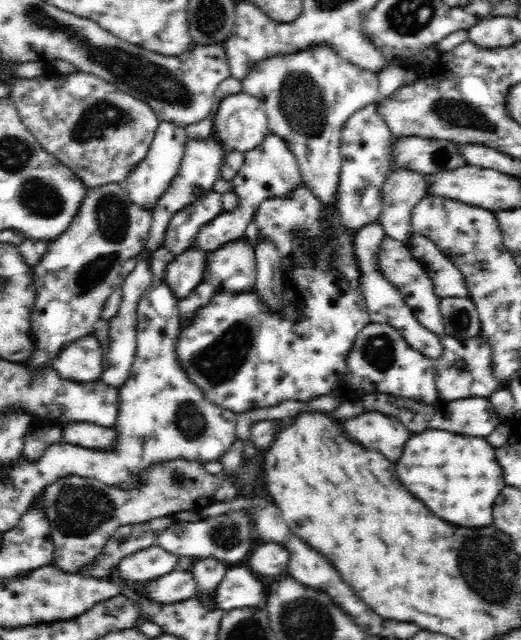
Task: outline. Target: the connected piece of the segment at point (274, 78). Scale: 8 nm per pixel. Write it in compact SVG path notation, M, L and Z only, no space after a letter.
M311 44L310 47L273 54L251 64L240 81L242 91L263 103L267 116L268 133L281 137L297 160L302 181L313 190L313 194L323 202L324 210L335 199L339 172L342 164L340 145L342 129L346 121L360 109L376 104L383 97L379 92L377 73L361 69L339 56L329 44Z

